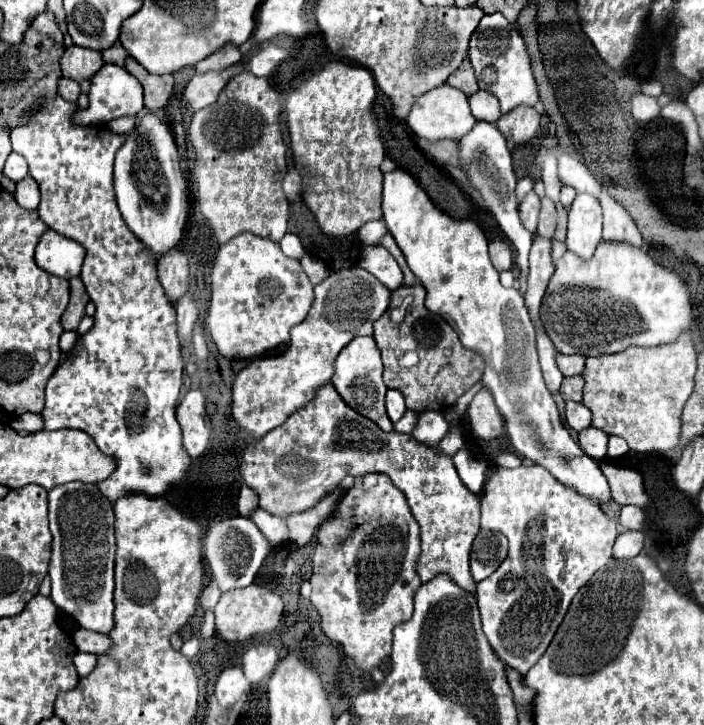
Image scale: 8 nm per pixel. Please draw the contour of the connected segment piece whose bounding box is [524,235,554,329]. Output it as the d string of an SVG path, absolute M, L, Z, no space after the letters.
M536 235L530 249L530 273L526 281L526 293L524 293L524 303L536 329L542 329L540 303L552 273L554 273L554 263L550 257L550 245L546 245L546 239Z

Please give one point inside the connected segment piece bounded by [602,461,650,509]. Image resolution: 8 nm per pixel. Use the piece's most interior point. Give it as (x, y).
(626, 485)

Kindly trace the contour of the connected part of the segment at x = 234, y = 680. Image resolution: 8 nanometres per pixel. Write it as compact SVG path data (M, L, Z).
M228 667L220 673L216 687L214 687L214 695L222 707L232 707L248 689L250 689L250 683L244 677L242 669Z

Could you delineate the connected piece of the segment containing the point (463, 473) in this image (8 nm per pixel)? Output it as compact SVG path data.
M466 447L458 449L458 453L454 455L454 465L456 465L456 471L462 479L462 483L472 491L472 493L480 493L482 491L482 485L484 485L484 479L486 479L486 469L488 469L488 463L482 461L482 459L474 459L470 455L470 451Z

